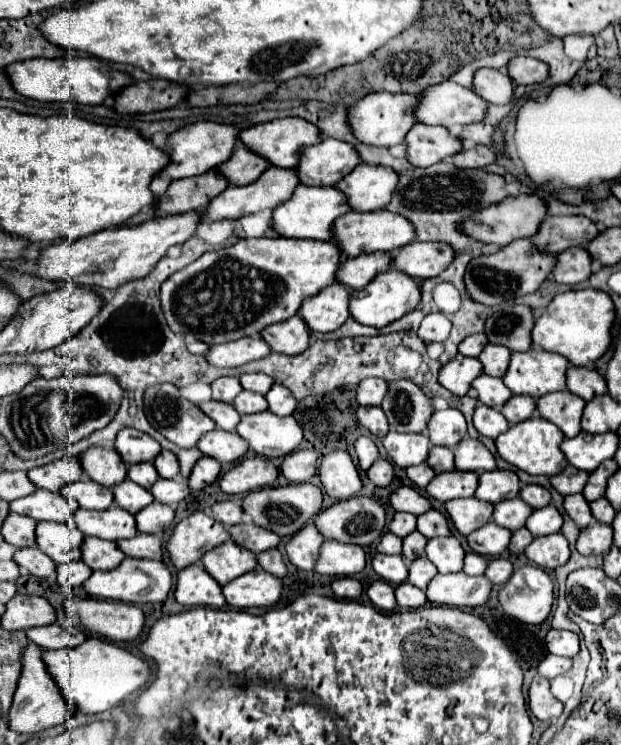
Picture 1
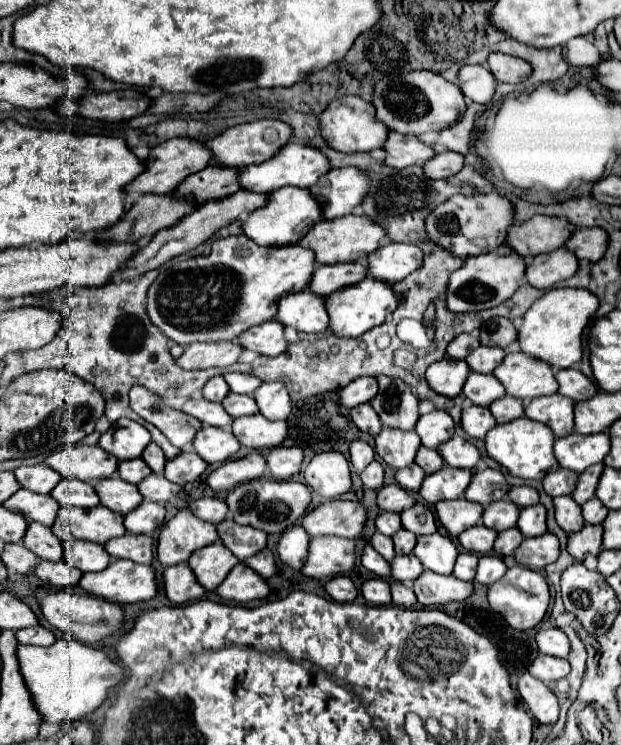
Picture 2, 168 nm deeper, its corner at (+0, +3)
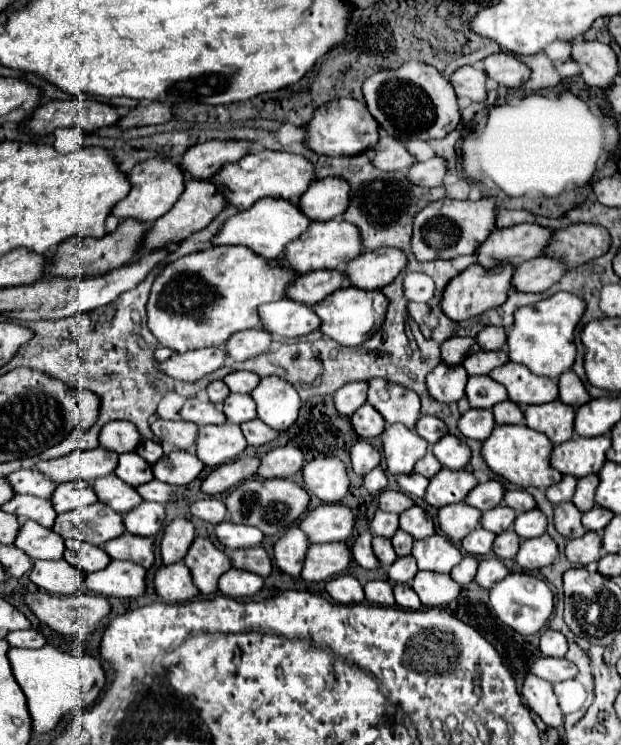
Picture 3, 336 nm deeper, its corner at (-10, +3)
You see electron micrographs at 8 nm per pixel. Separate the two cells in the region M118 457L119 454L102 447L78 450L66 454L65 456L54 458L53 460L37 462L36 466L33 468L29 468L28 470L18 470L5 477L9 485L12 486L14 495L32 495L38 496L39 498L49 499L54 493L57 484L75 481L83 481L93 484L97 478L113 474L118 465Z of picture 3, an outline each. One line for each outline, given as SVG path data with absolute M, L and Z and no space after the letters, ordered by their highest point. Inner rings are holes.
M97 447L74 451L65 456L37 462L35 468L55 484L83 481L93 484L97 478L116 471L119 454Z
M35 467L28 470L18 470L5 477L9 485L12 486L14 495L32 495L49 499L57 486Z

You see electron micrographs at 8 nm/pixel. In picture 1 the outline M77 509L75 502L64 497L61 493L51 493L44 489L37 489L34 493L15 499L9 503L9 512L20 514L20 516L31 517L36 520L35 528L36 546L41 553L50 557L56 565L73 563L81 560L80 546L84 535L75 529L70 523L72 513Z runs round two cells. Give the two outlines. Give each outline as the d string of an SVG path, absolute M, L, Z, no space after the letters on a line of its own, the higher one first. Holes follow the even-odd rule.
M37 488L34 493L9 503L9 512L31 517L36 522L69 523L76 509L75 502L61 493Z
M37 522L36 546L56 565L81 560L80 546L84 535L69 523Z

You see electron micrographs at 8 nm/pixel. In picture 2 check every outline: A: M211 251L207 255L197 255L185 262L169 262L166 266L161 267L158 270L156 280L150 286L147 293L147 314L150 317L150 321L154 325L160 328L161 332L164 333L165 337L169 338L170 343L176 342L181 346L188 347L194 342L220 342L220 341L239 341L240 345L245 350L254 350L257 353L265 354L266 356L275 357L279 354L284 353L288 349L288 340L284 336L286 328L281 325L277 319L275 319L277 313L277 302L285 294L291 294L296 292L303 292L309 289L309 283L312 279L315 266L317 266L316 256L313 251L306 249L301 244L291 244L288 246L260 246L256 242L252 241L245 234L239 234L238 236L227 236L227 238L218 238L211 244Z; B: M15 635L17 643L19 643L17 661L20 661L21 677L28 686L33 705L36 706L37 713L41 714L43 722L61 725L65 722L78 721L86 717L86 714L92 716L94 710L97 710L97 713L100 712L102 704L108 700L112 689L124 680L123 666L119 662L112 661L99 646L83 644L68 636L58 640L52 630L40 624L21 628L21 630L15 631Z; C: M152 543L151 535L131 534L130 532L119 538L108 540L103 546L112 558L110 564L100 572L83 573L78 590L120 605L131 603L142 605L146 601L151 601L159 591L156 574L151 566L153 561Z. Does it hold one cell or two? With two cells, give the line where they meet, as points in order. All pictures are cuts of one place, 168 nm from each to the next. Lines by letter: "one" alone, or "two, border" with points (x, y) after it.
A: two, border (274, 319), (252, 325), (238, 339)
B: two, border (56, 641), (46, 646), (19, 645)
C: two, border (112, 558), (123, 557), (150, 565)

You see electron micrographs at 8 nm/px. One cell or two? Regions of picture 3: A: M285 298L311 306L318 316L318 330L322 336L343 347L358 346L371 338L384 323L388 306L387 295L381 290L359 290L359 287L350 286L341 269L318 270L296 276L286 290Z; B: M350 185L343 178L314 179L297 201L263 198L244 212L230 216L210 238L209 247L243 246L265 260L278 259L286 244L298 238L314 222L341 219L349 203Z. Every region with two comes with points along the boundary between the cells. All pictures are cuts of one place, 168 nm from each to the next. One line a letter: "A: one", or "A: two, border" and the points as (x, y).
A: two, border (348, 285), (332, 291), (311, 306)
B: two, border (295, 201), (297, 207), (311, 221)

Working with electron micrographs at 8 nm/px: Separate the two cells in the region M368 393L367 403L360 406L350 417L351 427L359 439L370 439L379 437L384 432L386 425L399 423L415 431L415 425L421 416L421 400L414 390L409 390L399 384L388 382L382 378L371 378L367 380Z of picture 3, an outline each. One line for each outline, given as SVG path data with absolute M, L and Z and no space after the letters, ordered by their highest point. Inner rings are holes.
M371 378L367 380L367 383L367 404L371 404L374 409L378 410L387 425L399 423L415 431L416 421L421 416L421 400L418 394L414 390L409 390L404 386L399 386L399 384L388 382L388 380L382 378Z
M364 403L350 417L351 427L359 439L379 437L384 432L387 422L371 404Z

